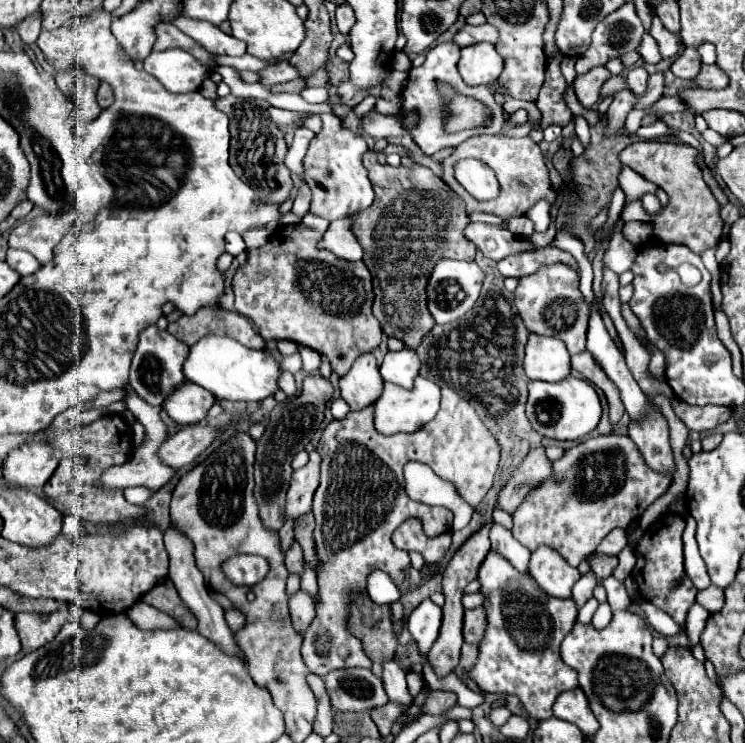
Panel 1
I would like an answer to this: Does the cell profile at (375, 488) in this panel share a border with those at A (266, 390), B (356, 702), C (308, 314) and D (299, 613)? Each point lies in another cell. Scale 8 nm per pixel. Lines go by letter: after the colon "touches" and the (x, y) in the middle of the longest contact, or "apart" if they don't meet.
A: apart
B: touches (346, 668)
C: apart
D: touches (312, 620)

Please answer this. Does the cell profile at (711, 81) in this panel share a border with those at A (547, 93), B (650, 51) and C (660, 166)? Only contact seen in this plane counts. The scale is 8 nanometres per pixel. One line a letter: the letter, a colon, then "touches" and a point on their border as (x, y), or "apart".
A: apart
B: apart
C: apart

